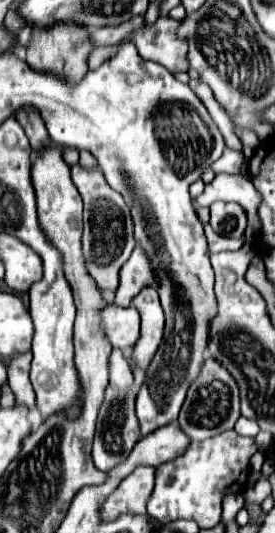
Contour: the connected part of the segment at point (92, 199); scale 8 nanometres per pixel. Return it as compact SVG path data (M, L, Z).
M81 165L71 167L71 177L75 187L83 197L83 257L87 273L95 279L101 291L115 293L119 287L119 269L129 259L133 247L137 245L133 237L133 219L123 197L113 191L99 169L83 169Z

